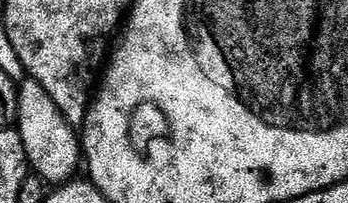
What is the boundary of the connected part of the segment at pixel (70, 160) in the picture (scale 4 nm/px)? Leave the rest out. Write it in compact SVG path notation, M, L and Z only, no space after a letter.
M25 80L18 86L18 134L22 137L26 164L38 177L43 177L50 187L61 187L80 169L80 137L75 126L68 124L60 107L52 103L52 95L40 87L40 83Z

